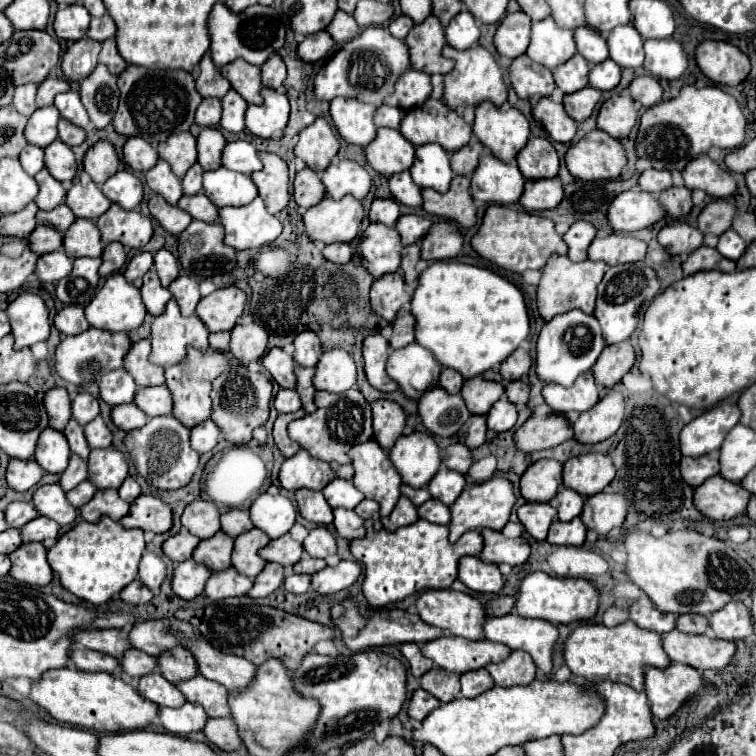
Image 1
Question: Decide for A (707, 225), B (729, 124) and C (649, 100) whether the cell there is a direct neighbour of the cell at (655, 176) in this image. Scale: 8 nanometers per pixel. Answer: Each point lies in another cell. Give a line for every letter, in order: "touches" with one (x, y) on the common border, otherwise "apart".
A: apart
B: touches (663, 168)
C: apart

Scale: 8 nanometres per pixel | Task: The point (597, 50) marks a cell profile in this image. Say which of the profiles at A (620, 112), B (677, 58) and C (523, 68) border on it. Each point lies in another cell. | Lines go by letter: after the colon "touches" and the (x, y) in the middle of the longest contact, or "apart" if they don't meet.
A: apart
B: apart
C: apart

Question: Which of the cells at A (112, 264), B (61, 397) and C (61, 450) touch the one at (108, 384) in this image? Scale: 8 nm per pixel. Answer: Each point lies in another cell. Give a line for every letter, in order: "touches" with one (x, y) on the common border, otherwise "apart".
A: apart
B: apart
C: apart

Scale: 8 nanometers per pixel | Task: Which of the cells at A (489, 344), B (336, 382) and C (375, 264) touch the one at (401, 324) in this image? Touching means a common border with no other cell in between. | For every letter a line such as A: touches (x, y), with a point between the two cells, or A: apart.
A: touches (415, 321)
B: apart
C: apart

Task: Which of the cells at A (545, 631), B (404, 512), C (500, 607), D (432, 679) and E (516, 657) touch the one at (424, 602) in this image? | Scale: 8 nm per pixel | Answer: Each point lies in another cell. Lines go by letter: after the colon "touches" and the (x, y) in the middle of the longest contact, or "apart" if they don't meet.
A: touches (482, 629)
B: apart
C: touches (484, 610)
D: apart
E: apart

